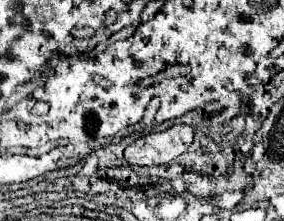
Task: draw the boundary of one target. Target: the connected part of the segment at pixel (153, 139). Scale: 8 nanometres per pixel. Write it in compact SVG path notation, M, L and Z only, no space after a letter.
M173 125L165 131L145 135L125 149L129 165L163 165L179 157L193 143L189 125Z

